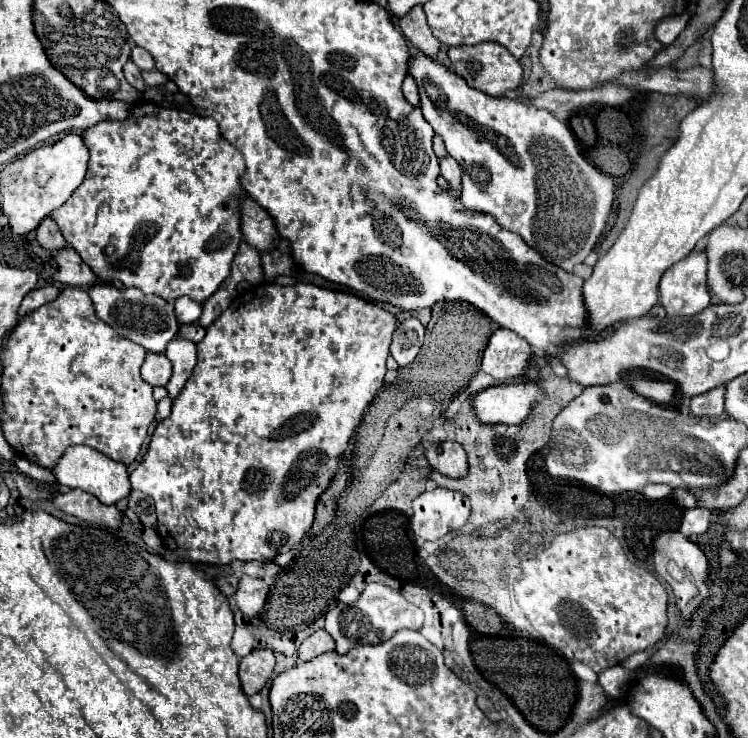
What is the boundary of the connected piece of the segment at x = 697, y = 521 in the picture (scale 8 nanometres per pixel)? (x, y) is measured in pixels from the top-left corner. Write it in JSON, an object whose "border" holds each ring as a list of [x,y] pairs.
{"border":[[[692,508],[692,510],[686,510],[684,512],[684,518],[682,518],[682,526],[680,526],[680,532],[684,536],[692,536],[692,534],[704,534],[710,526],[710,518],[712,518],[712,512],[706,510],[706,508]]]}

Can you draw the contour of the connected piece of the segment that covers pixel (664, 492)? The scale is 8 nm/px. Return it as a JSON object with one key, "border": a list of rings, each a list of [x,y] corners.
{"border":[[[646,484],[646,486],[644,486],[644,496],[652,498],[652,500],[664,498],[664,496],[668,496],[670,492],[672,492],[672,488],[666,486],[666,484]]]}

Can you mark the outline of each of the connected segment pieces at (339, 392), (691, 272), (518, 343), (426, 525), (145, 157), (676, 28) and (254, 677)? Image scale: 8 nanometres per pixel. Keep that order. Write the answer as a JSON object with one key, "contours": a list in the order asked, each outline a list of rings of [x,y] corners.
{"contours":[[[[296,282],[292,286],[278,286],[278,284],[260,284],[246,292],[242,292],[230,308],[206,330],[204,340],[198,344],[198,362],[188,378],[186,386],[182,388],[180,396],[172,402],[172,412],[168,418],[160,420],[152,432],[146,456],[138,462],[136,470],[130,474],[130,482],[134,490],[140,490],[154,498],[156,514],[158,514],[158,534],[168,550],[176,556],[190,560],[190,562],[204,562],[204,564],[228,564],[232,560],[272,560],[280,552],[288,552],[294,544],[298,544],[304,534],[314,524],[316,504],[318,498],[330,486],[334,474],[338,472],[340,456],[346,452],[348,440],[354,430],[360,426],[362,416],[368,404],[374,400],[378,390],[384,386],[386,374],[386,358],[392,336],[396,332],[398,318],[378,304],[370,304],[350,292],[328,290],[316,284]]],[[[690,252],[664,272],[660,280],[660,304],[668,316],[694,316],[710,306],[706,284],[706,254]]],[[[498,328],[488,342],[488,348],[482,356],[482,370],[494,380],[514,380],[520,378],[532,350],[528,342],[516,336],[512,330]]],[[[434,488],[420,494],[414,502],[410,528],[424,540],[438,540],[448,532],[460,530],[470,518],[468,496],[448,488]]],[[[134,104],[128,120],[116,124],[112,124],[112,120],[108,120],[108,124],[96,124],[96,128],[88,128],[88,132],[82,134],[82,140],[84,144],[88,144],[90,150],[84,184],[80,184],[80,188],[72,192],[68,204],[62,204],[56,212],[52,212],[52,220],[56,220],[56,224],[60,226],[60,232],[66,238],[66,242],[82,256],[82,260],[92,268],[92,272],[104,282],[120,280],[124,286],[140,288],[144,294],[156,294],[164,300],[190,296],[196,302],[204,302],[208,296],[212,296],[220,288],[220,284],[228,278],[232,260],[242,242],[240,202],[248,198],[248,192],[244,192],[244,186],[240,184],[240,176],[244,176],[244,158],[240,156],[240,152],[236,152],[236,148],[232,148],[232,144],[228,144],[228,140],[220,136],[216,120],[178,108],[164,108],[156,104]]],[[[684,12],[684,14],[680,14],[680,16],[672,16],[672,18],[660,20],[658,26],[656,26],[656,38],[658,38],[664,46],[670,46],[670,44],[678,38],[678,34],[686,28],[688,18],[690,18],[690,14]]],[[[268,648],[252,650],[240,660],[240,682],[246,696],[252,696],[264,688],[274,670],[274,654]]]]}

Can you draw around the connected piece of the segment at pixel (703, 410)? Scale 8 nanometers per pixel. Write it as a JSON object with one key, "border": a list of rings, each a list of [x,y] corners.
{"border":[[[724,386],[704,392],[690,400],[690,414],[696,418],[714,418],[724,414]]]}

